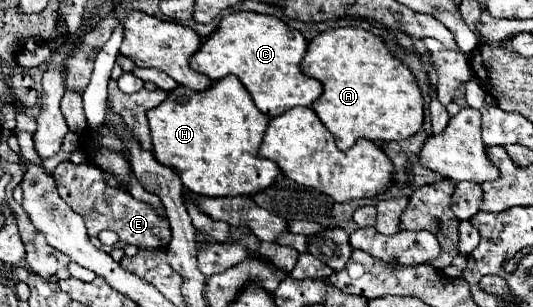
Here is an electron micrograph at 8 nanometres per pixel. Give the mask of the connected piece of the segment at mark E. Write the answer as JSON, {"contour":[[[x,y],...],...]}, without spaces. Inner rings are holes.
{"contour":[[[63,161],[55,169],[53,177],[55,177],[61,199],[65,199],[65,203],[69,203],[69,207],[85,219],[89,239],[97,249],[105,249],[107,253],[111,251],[111,247],[103,247],[101,241],[97,239],[97,235],[103,229],[111,229],[119,235],[119,243],[117,243],[119,247],[137,245],[139,249],[167,249],[171,241],[169,221],[163,219],[161,213],[157,213],[149,203],[133,199],[127,191],[109,187],[105,179],[101,179],[99,167],[91,163],[75,165],[71,161]]]}

